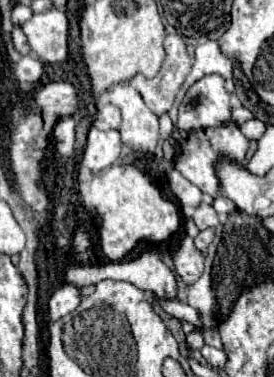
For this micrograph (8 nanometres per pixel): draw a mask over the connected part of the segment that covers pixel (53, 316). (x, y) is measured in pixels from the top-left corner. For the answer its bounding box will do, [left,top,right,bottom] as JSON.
[48,282,81,322]

